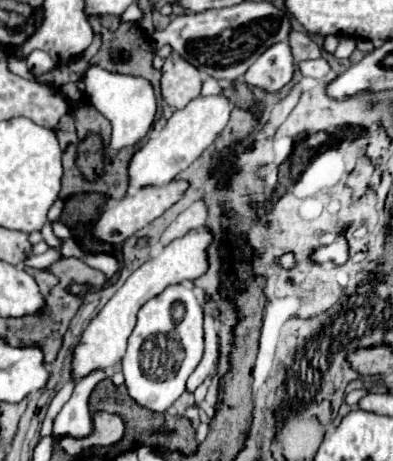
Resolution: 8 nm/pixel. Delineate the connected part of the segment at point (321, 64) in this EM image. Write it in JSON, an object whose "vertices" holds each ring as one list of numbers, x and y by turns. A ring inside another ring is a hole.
{"vertices":[[314,59,314,61,302,61,302,63,298,63,298,69,300,69,302,75,306,75,306,77,322,79,322,77,326,77,326,73,330,71,330,65,328,65,326,59]]}

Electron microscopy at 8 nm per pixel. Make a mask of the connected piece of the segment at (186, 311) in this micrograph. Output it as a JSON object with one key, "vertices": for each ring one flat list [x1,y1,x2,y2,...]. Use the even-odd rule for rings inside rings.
{"vertices":[[182,283,170,285,158,297,142,305,138,323,128,339,128,351,122,357,126,387,138,405,164,413,186,391,186,381,204,353,202,321,204,313,196,293]]}

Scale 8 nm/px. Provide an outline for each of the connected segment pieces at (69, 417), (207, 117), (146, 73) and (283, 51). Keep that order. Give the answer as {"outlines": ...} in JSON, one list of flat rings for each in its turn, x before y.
{"outlines":[[[94,369,76,383,76,389,74,389,70,401,62,407,62,411,58,413,58,417,54,421,52,435,56,439,66,437,66,435,86,437,92,433,92,417,88,411,88,397,100,381,110,377,110,373,112,373,110,369]],[[210,95,210,97,196,97,184,109,174,111,172,117,166,121,162,131,152,133,148,143,134,153,130,163,130,185,144,187,144,185,166,185,178,173,182,173,188,165,192,165,206,147,214,143,214,139,222,133,230,119,232,103,224,95]],[[92,17,90,25,92,25,94,33,102,35,102,51,98,51,98,55,94,57,94,65,100,65,100,67,106,67,108,71,118,71,118,73,124,73,124,75,146,77,154,85,156,93,160,91,160,71,152,67,154,51,152,51,152,45,150,45,150,37,148,37,148,65,146,65,146,33,140,29,138,23,128,23,128,21,120,23,120,27,114,33,108,31,106,27,102,27,98,17]],[[288,41,276,43,266,49,256,63,246,71,244,79,248,85,264,89,266,93,278,93,286,83,292,81,296,71,296,61]]]}

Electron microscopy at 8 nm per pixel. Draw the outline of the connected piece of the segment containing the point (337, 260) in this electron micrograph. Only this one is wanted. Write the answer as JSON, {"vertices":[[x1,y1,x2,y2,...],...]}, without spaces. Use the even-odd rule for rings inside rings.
{"vertices":[[342,235,336,237,334,243,318,249,318,251,314,253,314,261,316,261,316,263,342,265,342,263,346,263,346,259,348,259,348,245,346,245,346,241,344,241]]}

